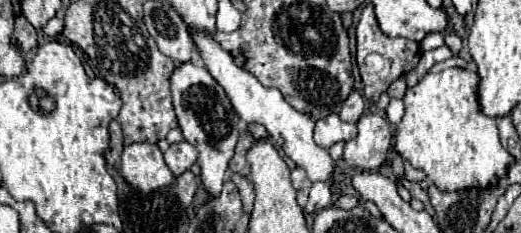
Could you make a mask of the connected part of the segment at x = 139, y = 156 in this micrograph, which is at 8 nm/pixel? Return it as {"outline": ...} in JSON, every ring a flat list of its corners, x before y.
{"outline":[[155,143,125,145,121,153,121,175,131,187,143,193,171,185,175,179]]}

